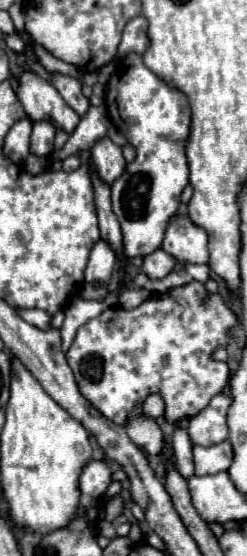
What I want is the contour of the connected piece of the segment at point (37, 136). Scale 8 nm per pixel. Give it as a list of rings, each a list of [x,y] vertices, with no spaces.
[[[36,121],[32,129],[30,151],[46,157],[54,149],[54,135],[56,135],[56,127],[50,121]]]

